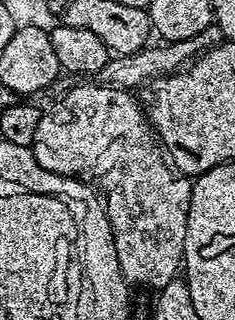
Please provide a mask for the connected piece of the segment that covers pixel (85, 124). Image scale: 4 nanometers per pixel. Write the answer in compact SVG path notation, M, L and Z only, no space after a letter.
M79 82L76 88L71 88L51 109L44 111L40 115L37 122L37 134L33 138L33 144L30 149L35 155L35 160L45 170L56 172L62 176L69 176L75 179L99 179L98 187L103 187L102 195L105 197L105 207L107 209L107 217L111 223L113 230L113 242L117 250L117 262L121 266L121 274L127 279L128 285L135 286L140 284L143 288L152 288L158 290L169 286L171 280L176 279L180 275L181 265L183 263L183 247L185 246L185 226L187 225L187 215L189 214L189 202L191 201L191 185L192 181L184 176L182 172L176 170L169 163L168 157L165 155L164 149L161 147L148 119L147 113L140 101L135 100L130 91L126 88L117 88L109 84L101 84L98 82Z

